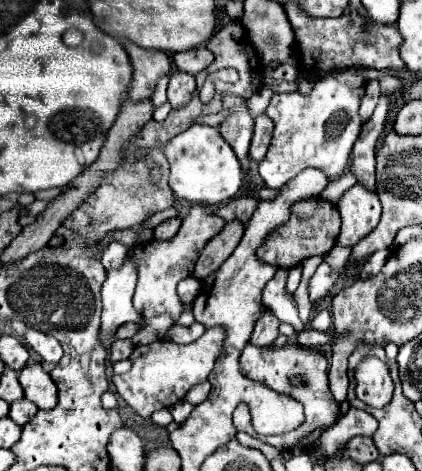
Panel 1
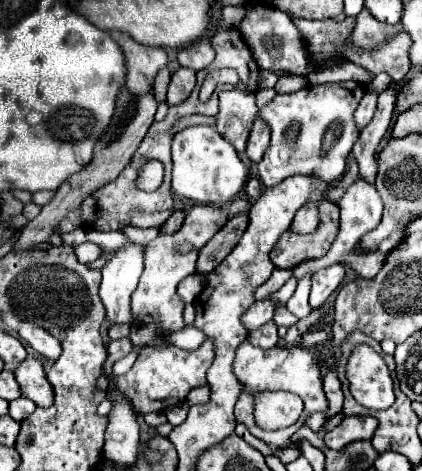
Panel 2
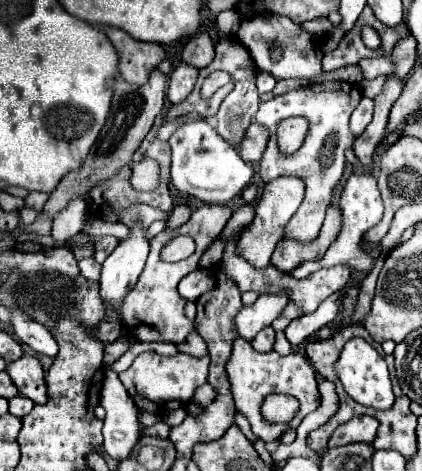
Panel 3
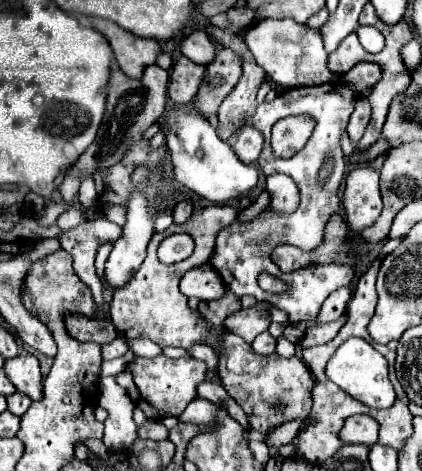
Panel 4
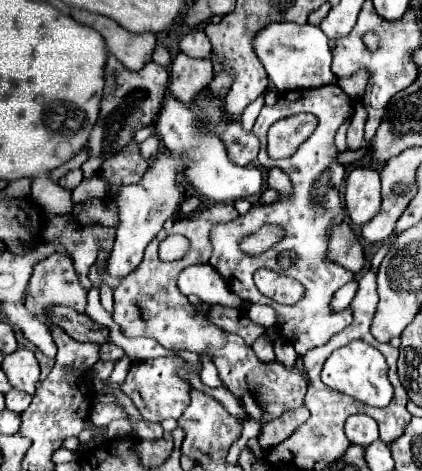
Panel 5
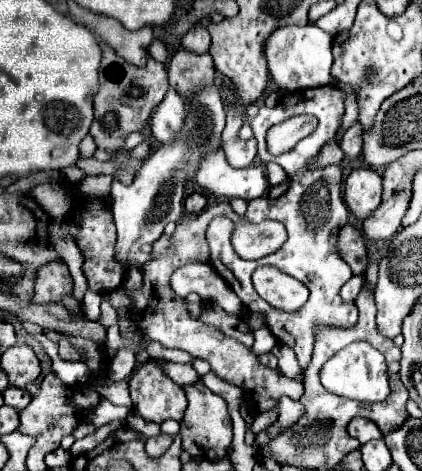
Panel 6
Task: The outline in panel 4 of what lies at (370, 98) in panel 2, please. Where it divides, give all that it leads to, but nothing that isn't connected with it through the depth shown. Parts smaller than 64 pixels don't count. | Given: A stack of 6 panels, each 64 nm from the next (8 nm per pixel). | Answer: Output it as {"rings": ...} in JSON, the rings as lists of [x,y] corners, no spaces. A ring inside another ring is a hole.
{"rings":[[[360,98],[356,102],[356,108],[354,108],[354,112],[350,116],[350,122],[348,122],[348,136],[350,136],[352,144],[360,142],[368,120],[370,120],[370,104],[368,104],[366,98]]]}

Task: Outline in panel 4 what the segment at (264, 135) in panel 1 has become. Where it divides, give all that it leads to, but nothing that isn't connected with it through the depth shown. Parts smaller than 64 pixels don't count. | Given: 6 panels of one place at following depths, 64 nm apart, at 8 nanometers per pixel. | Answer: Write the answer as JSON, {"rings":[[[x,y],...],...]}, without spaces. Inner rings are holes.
{"rings":[[[250,124],[242,126],[236,134],[234,134],[234,144],[232,144],[232,150],[236,152],[238,160],[244,162],[244,164],[252,164],[258,160],[260,156],[260,150],[262,150],[262,134],[258,130],[254,130]]]}

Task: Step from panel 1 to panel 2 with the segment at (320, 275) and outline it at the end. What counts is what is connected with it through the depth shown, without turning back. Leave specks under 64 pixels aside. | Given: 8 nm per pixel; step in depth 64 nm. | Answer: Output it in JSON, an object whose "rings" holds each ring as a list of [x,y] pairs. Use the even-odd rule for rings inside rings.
{"rings":[[[328,266],[328,268],[322,268],[318,270],[314,276],[312,276],[312,290],[310,290],[310,308],[318,308],[326,302],[326,298],[342,284],[346,272],[344,272],[344,266]]]}

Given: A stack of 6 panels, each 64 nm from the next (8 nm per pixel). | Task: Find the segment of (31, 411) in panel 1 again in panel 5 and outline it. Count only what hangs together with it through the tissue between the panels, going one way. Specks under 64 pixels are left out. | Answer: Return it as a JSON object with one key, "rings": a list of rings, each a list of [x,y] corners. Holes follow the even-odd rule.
{"rings":[[[12,390],[12,392],[6,394],[6,408],[10,408],[10,410],[20,414],[30,406],[30,400],[32,400],[30,394],[20,392],[20,390]]]}

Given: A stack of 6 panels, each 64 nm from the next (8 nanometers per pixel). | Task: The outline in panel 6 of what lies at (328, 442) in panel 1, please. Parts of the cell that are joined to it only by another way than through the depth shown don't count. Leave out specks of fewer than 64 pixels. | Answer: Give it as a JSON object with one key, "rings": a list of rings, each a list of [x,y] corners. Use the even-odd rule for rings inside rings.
{"rings":[[[354,418],[350,424],[348,424],[348,434],[352,438],[356,438],[360,444],[366,444],[370,440],[376,440],[376,438],[382,438],[382,432],[380,428],[376,428],[376,424],[372,420],[366,420],[366,418]]]}

